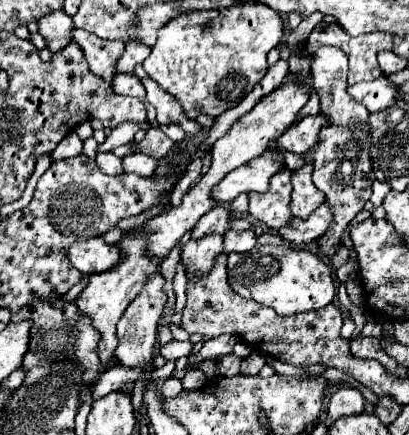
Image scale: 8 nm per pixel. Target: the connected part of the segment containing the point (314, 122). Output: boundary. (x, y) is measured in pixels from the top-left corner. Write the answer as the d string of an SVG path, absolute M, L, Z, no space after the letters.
M315 115L315 117L305 117L297 125L291 125L279 139L279 147L291 151L291 153L307 153L317 145L319 141L319 131L329 125L329 119L325 115Z

